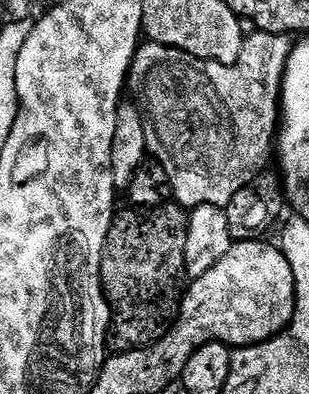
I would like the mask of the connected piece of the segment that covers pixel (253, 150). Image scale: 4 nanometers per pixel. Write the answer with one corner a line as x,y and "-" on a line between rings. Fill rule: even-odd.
257,30
246,37
237,65
224,66
158,42
145,40
138,45
137,55
129,66
127,90
138,98
136,101
147,115
152,130
147,150
155,161
163,164
171,180
176,205
223,208
239,188
251,184
251,180
268,167
265,165
274,157
279,133
281,80
285,76
285,61
293,47
290,35

